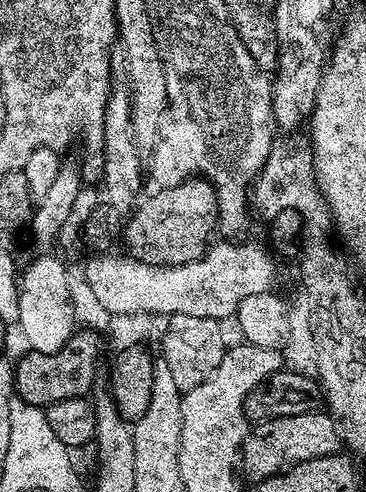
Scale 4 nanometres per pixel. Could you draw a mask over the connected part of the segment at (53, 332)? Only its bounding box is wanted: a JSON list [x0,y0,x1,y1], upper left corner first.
[17,253,77,354]

